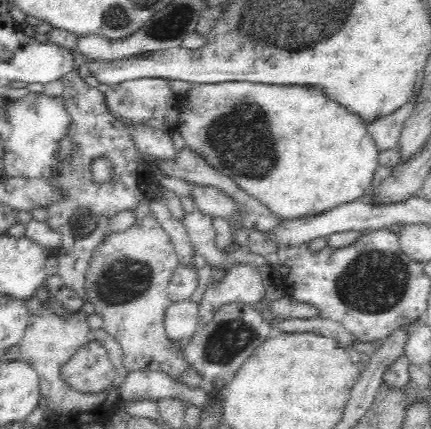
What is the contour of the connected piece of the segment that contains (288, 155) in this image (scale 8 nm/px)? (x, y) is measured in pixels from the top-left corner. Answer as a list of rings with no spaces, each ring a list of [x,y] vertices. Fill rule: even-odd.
[[[248,81],[191,84],[190,89],[186,91],[182,99],[177,100],[177,109],[176,127],[173,131],[178,132],[184,138],[186,148],[192,150],[197,156],[204,158],[208,164],[224,175],[230,176],[244,191],[255,197],[259,203],[262,203],[281,221],[296,220],[300,217],[326,213],[326,211],[340,207],[340,205],[354,203],[358,198],[364,199],[375,181],[375,173],[380,164],[379,149],[370,137],[366,123],[358,115],[346,111],[346,108],[332,101],[326,94],[316,88],[270,85]]]

